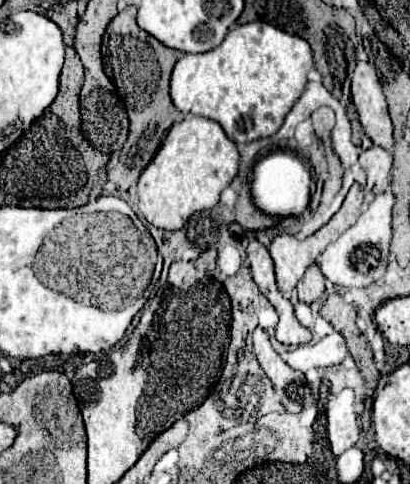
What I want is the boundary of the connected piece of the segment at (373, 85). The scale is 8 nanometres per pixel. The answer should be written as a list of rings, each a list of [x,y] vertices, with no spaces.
[[[359,61],[351,77],[351,97],[361,125],[371,141],[383,149],[393,149],[393,125],[387,113],[387,101],[381,89],[379,73],[371,63]]]

